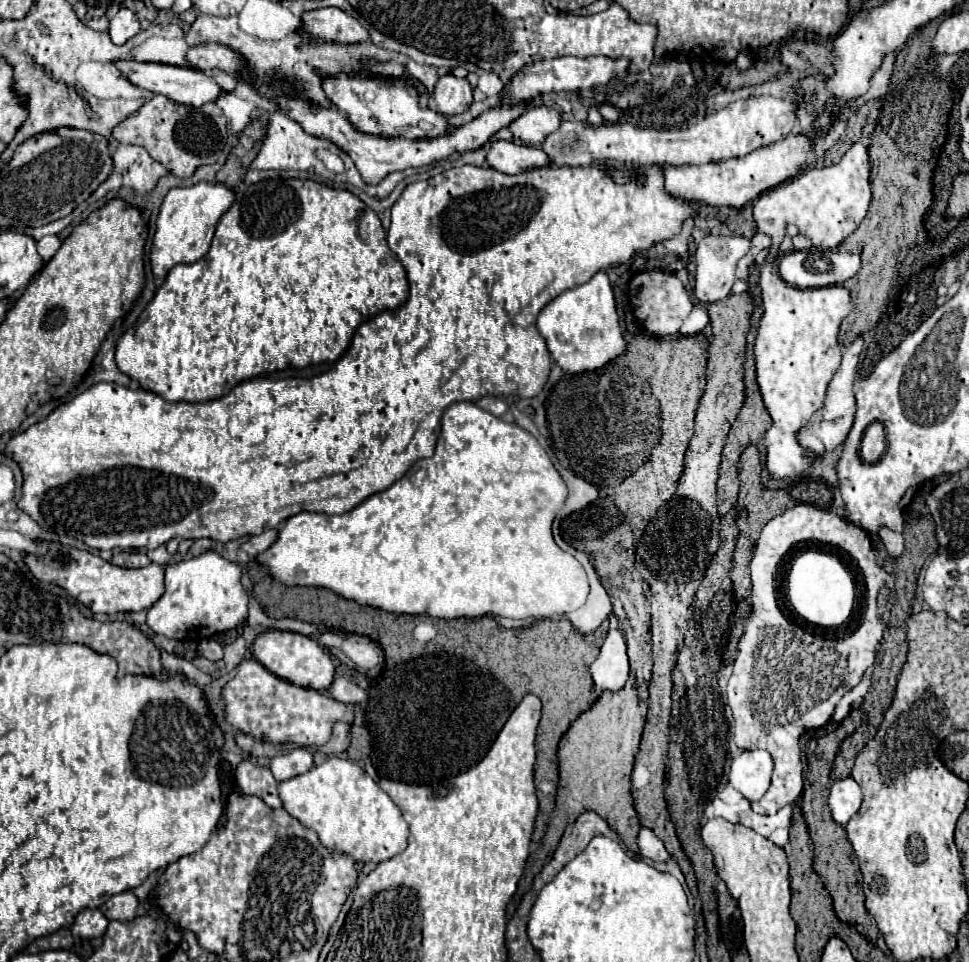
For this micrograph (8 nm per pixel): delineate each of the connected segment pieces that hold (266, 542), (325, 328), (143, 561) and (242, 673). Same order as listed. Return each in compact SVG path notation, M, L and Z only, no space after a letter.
M267 529L265 533L251 537L251 539L243 545L243 551L247 551L251 557L257 557L257 555L261 555L263 551L267 551L267 549L277 541L277 537L279 537L279 529Z
M269 179L249 185L237 197L237 201L229 207L229 211L219 219L215 237L211 241L211 249L203 259L191 265L175 265L169 271L155 297L143 309L137 323L131 325L119 337L115 347L115 361L121 373L137 381L141 389L157 393L167 401L193 401L193 403L209 401L209 399L223 397L229 389L253 377L263 377L287 367L307 367L323 361L341 359L347 353L351 345L351 337L361 323L365 323L367 319L375 317L381 311L397 309L401 303L405 303L407 295L409 295L409 285L407 285L405 269L397 259L397 255L393 255L391 259L391 249L387 247L385 231L381 227L379 217L359 197L355 197L349 191L331 189L313 179Z
M117 553L111 557L111 563L125 569L139 569L139 567L147 567L151 561L147 559L145 553Z
M245 659L237 665L237 675L229 683L225 683L221 697L225 705L225 719L229 725L233 725L235 729L239 729L241 733L253 739L269 743L321 747L331 739L331 731L337 721L353 723L355 717L345 703L339 703L319 691L303 689L291 685L289 681L281 681L253 659Z

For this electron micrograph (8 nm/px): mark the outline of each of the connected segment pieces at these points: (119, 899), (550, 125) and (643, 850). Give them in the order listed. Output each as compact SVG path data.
M125 891L125 893L119 893L119 895L109 897L99 909L101 909L101 913L107 919L129 921L129 919L133 919L137 915L139 903L137 903L137 897L131 891Z
M531 107L521 117L517 117L509 129L515 139L531 145L539 145L549 133L555 133L559 129L561 115L553 107Z
M641 829L639 837L637 837L637 845L639 845L639 853L641 857L649 857L657 863L665 863L669 861L669 853L663 847L663 841L659 837L655 837L655 833L651 829Z

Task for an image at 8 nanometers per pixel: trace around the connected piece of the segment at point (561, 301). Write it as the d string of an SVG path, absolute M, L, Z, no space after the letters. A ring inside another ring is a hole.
M595 273L585 285L563 291L537 317L537 329L543 335L555 363L569 375L601 369L625 351L625 339L615 311L615 297L607 273Z

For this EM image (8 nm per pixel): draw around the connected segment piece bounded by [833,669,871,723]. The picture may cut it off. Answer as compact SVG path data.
M871 669L863 675L861 683L859 683L855 689L851 689L851 691L839 701L839 705L837 705L837 709L835 709L835 715L833 715L833 721L841 723L845 717L851 715L853 709L861 707L863 701L865 701L865 695L869 693L869 689L871 689Z

